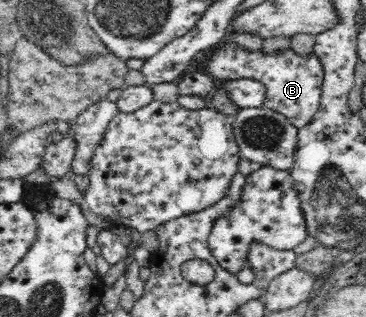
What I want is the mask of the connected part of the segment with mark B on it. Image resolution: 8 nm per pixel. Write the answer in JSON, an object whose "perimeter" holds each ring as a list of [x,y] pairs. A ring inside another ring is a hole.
{"perimeter":[[[226,42],[222,47],[215,47],[207,60],[206,71],[215,79],[225,81],[253,79],[267,87],[264,106],[281,112],[291,125],[305,127],[316,116],[320,106],[324,70],[318,56],[311,52],[309,56],[299,56],[292,49],[267,54],[260,51],[247,51],[237,43]]]}

